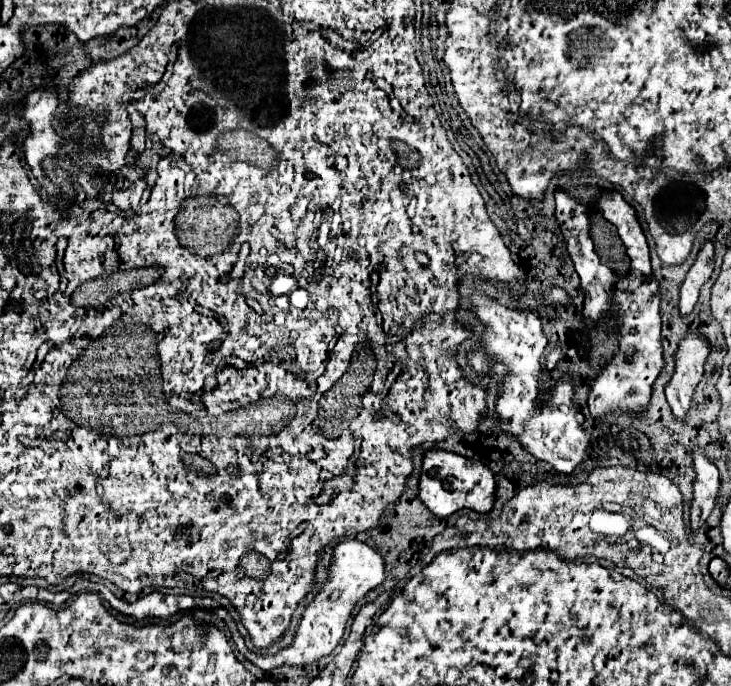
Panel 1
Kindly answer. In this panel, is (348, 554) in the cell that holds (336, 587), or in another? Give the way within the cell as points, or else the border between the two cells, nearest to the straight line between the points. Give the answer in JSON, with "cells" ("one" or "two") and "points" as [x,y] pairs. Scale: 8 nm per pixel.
{"cells":"one","points":[[342,571]]}

